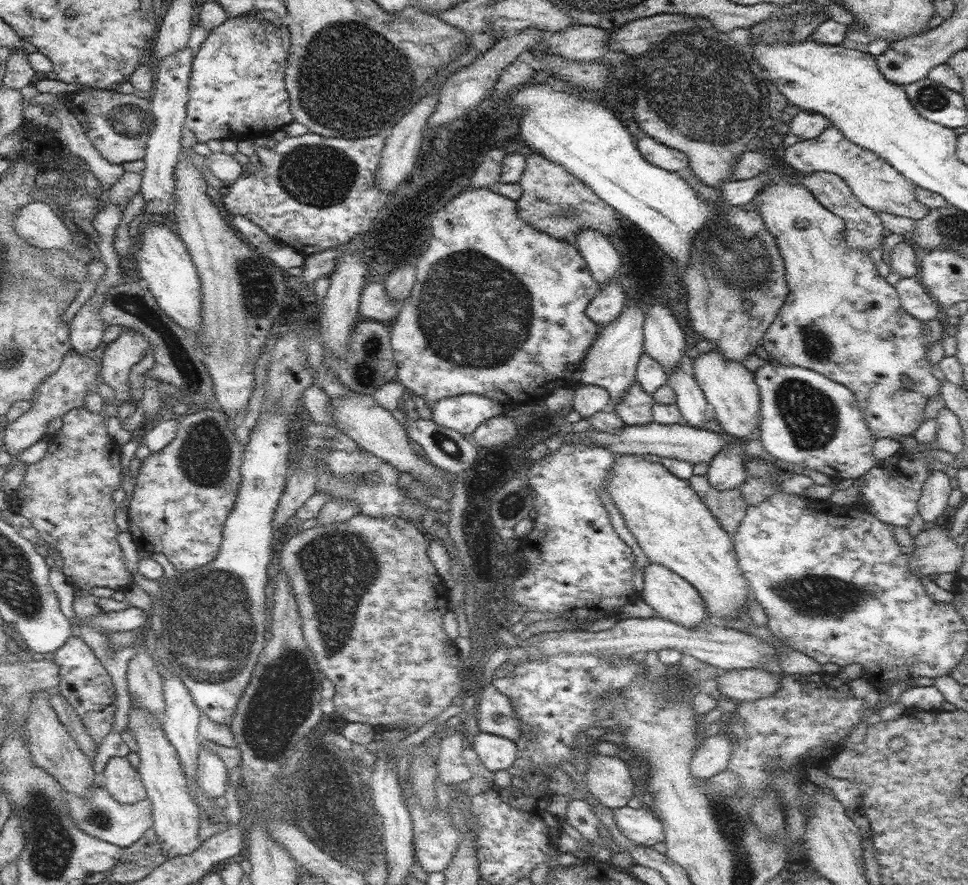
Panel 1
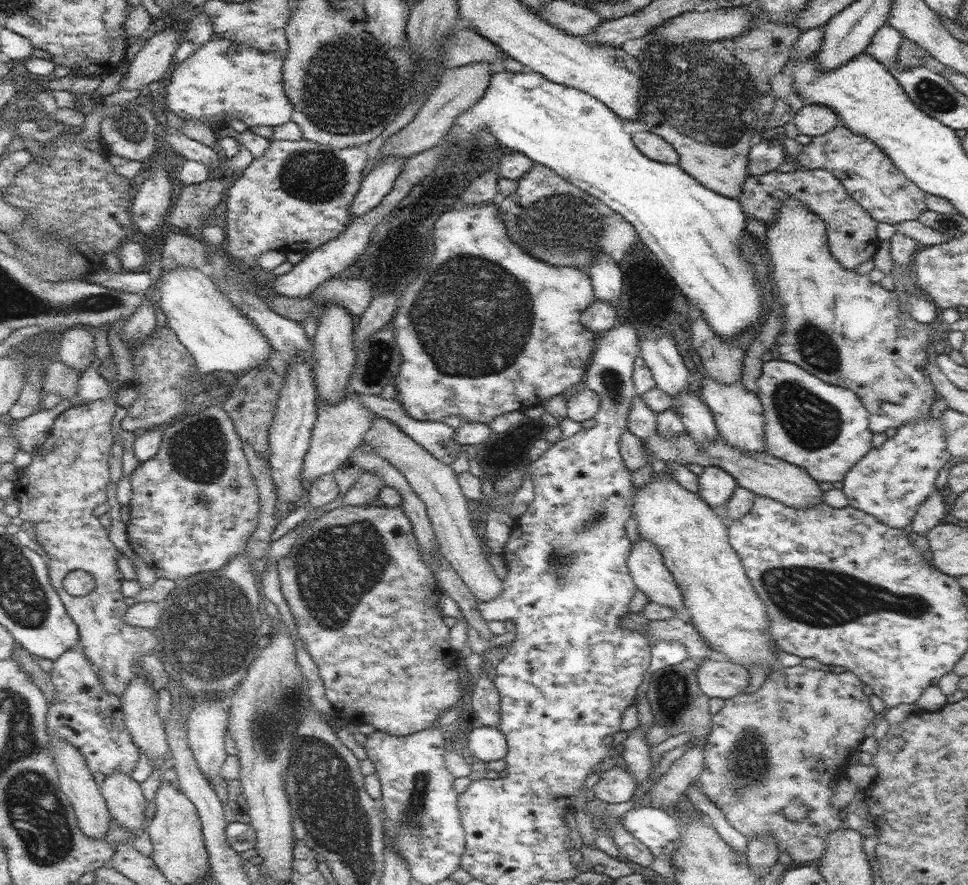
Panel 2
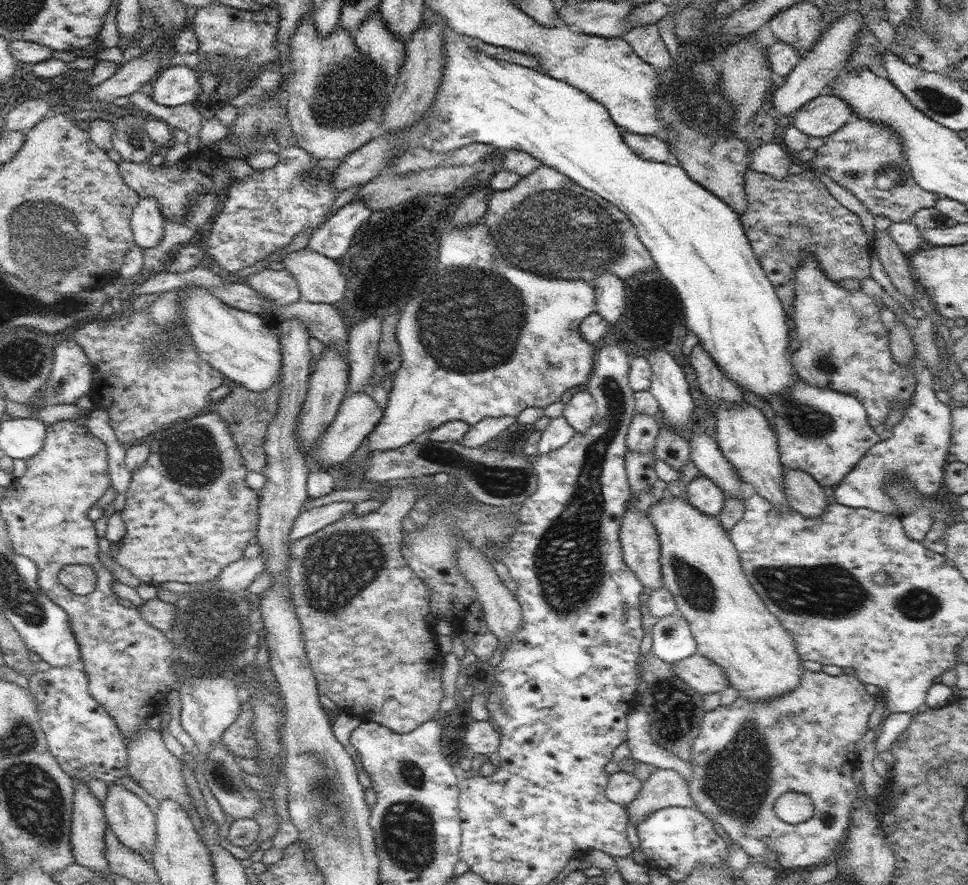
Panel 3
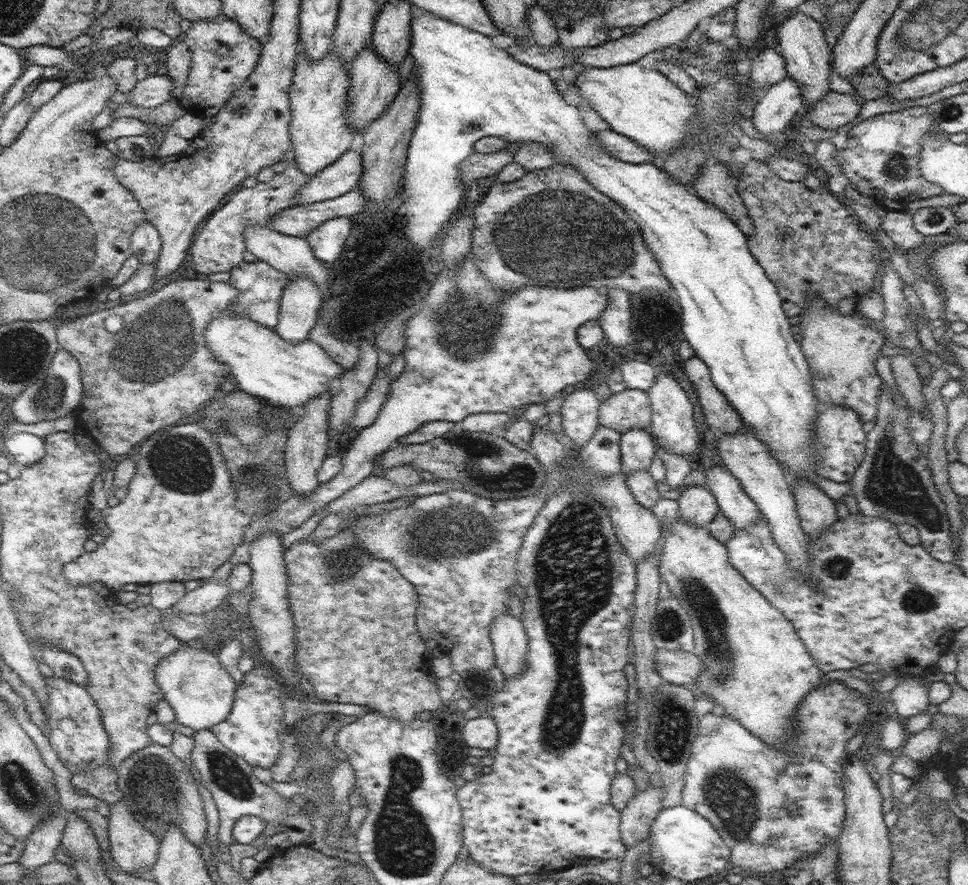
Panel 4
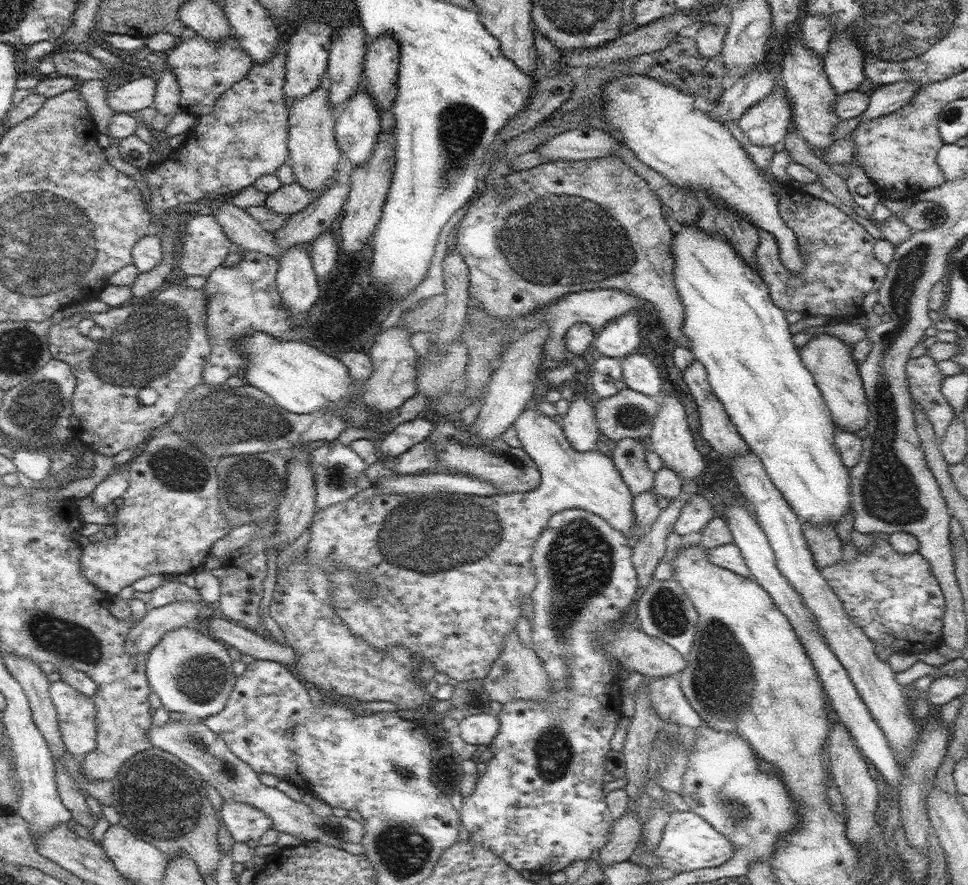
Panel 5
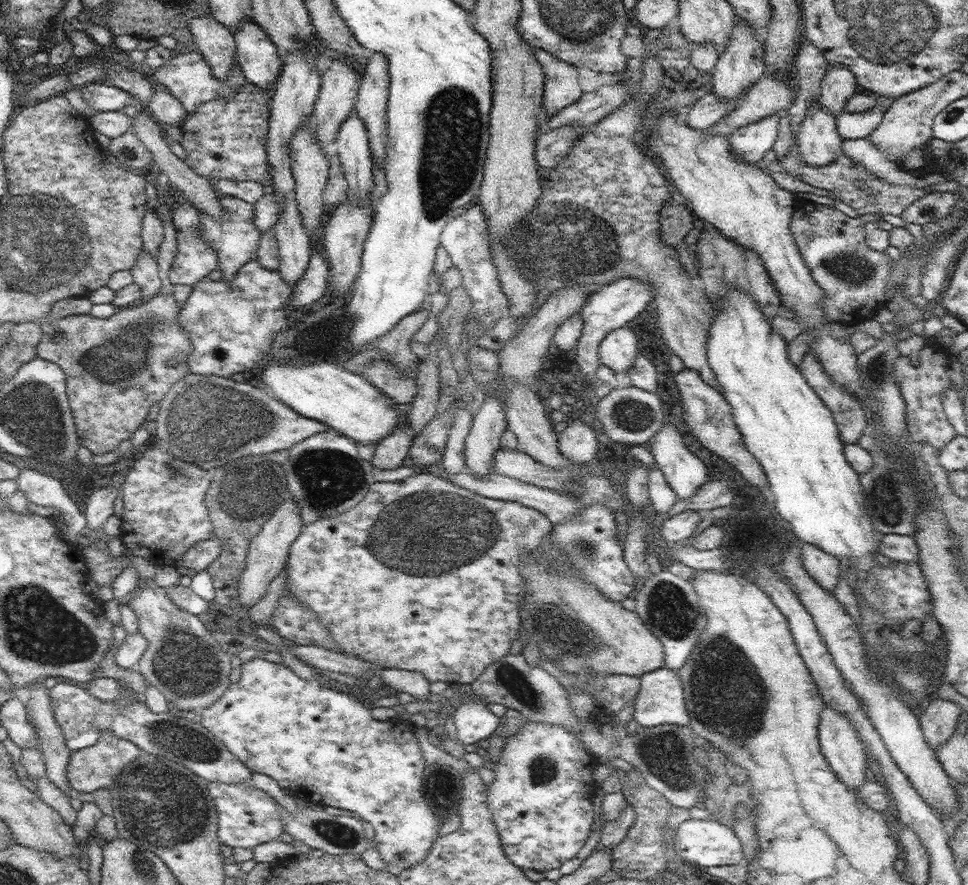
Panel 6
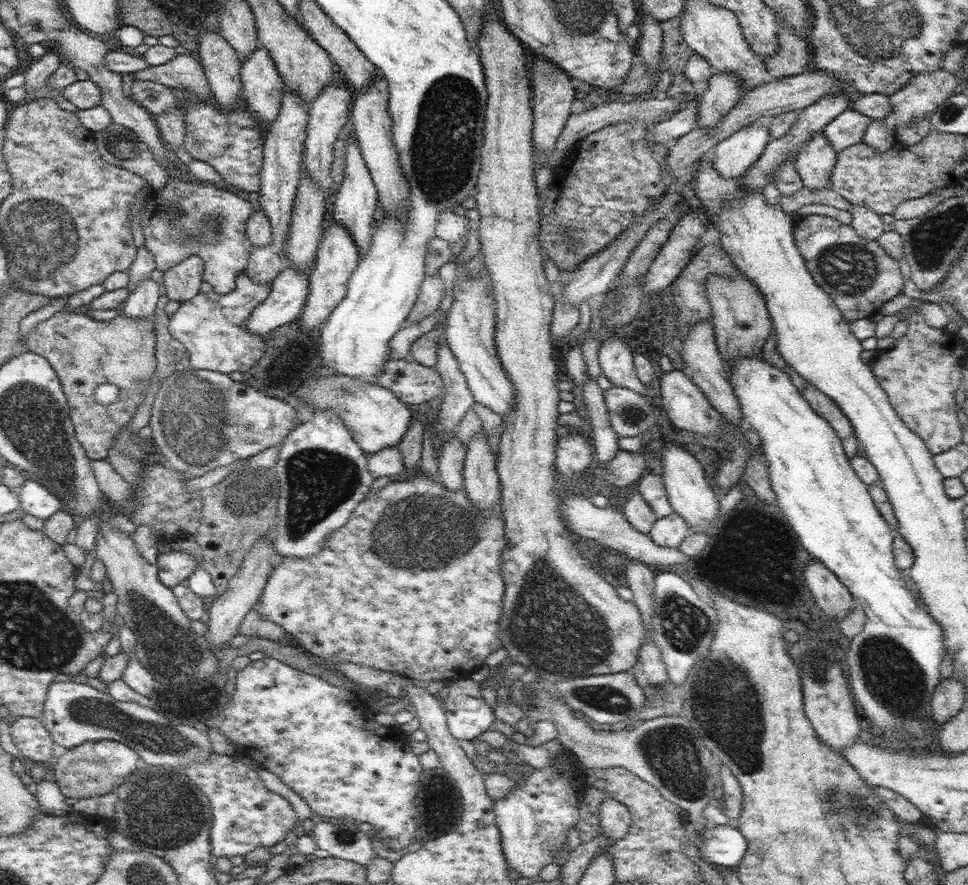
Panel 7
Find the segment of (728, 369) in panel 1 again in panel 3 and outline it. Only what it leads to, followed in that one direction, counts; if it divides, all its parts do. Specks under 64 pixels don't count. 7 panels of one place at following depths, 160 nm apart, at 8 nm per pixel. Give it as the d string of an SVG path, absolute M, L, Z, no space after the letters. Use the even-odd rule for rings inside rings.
M720 404L718 410L714 411L717 443L723 455L731 462L737 474L754 486L758 495L769 500L780 512L789 511L791 506L785 495L783 470L784 465L779 457L779 446L777 436L772 431L766 416L755 408L740 408L730 404Z

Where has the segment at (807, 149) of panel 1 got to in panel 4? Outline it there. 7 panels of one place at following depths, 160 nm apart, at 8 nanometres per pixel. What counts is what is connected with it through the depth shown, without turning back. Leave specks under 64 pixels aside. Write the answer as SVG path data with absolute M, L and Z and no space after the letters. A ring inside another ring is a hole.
M908 106L901 111L872 116L852 127L848 134L848 146L837 152L838 163L850 184L861 195L873 200L884 210L905 211L911 202L944 194L944 189L934 182L928 182L920 173L920 150L924 146L922 145L924 138L926 136L944 138L944 135L944 131L932 119L929 106Z

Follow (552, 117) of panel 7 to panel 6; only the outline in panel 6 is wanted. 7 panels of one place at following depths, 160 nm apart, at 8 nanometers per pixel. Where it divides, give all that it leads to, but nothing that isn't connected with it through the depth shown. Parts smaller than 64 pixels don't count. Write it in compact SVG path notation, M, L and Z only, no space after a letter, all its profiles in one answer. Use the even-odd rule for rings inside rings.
M536 49L534 53L545 74L543 103L547 110L547 118L539 121L539 130L548 132L550 117L556 114L556 111L562 110L562 107L576 102L583 92L578 71L573 64L560 60L542 49Z

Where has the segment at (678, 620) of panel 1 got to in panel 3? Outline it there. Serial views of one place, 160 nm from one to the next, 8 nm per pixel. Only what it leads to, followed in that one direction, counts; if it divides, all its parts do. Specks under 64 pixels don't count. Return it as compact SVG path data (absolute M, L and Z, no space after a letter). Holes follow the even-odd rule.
M629 500L621 520L619 539L623 559L646 592L664 586L660 564L660 543L648 513L638 511Z

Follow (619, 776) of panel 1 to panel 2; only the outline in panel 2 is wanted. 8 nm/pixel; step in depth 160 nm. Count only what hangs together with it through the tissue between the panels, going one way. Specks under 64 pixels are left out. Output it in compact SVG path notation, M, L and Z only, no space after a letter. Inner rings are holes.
M615 765L599 773L600 779L593 788L594 795L609 803L628 802L636 792L637 784L627 769Z

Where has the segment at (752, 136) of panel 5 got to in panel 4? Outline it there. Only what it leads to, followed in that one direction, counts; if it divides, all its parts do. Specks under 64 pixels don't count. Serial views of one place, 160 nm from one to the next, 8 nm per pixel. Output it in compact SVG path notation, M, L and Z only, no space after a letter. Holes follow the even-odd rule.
M786 77L773 84L754 108L752 124L756 130L774 138L778 132L789 131L792 118L803 110L801 84Z

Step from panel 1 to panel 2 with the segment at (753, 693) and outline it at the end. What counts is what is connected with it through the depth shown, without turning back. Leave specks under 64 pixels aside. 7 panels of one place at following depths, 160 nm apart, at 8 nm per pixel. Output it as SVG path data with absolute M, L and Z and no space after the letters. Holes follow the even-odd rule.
M705 658L699 661L696 680L700 690L710 698L728 699L743 694L750 684L750 674L744 666L725 658Z

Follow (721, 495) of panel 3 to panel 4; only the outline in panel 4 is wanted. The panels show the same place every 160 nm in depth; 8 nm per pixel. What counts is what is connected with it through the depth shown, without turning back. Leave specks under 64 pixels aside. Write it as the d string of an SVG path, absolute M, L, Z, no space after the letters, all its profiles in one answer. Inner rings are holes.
M706 484L688 485L677 501L680 519L696 526L706 527L720 512L716 497Z

